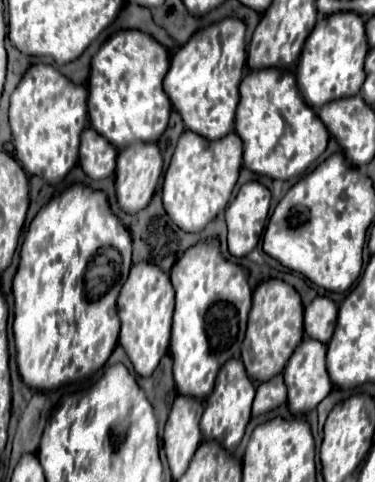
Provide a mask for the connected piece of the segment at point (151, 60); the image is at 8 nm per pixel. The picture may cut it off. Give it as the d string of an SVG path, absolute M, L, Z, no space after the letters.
M121 30L101 44L99 52L91 60L91 76L89 76L89 122L101 132L115 148L125 148L133 142L157 142L157 138L167 128L171 102L163 90L163 78L169 70L169 52L147 32L141 30Z

